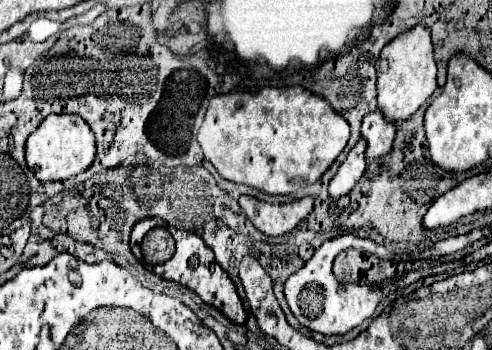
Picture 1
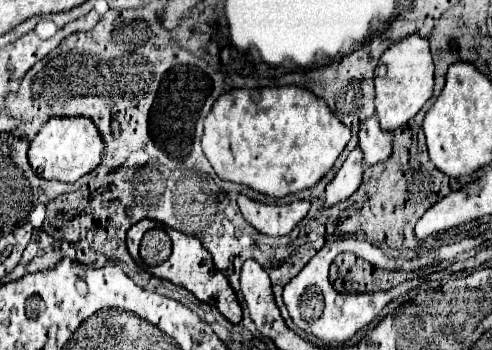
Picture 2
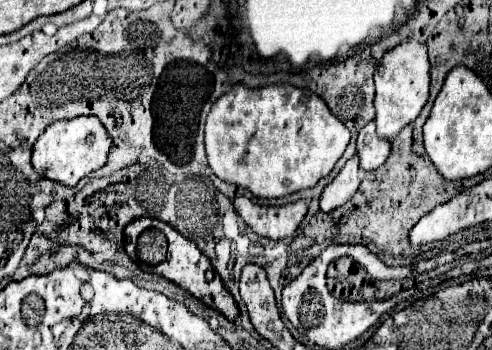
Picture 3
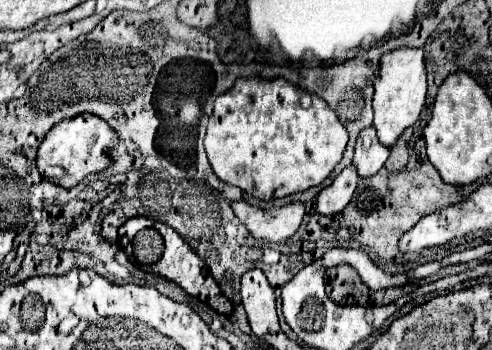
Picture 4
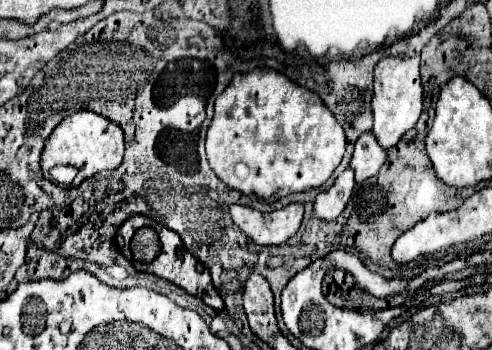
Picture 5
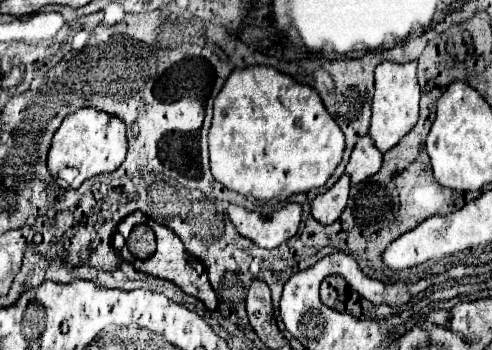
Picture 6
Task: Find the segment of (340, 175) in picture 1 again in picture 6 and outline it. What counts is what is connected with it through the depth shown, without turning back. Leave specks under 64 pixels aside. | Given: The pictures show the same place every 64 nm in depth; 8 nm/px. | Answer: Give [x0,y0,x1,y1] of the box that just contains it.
[312,174,350,224]

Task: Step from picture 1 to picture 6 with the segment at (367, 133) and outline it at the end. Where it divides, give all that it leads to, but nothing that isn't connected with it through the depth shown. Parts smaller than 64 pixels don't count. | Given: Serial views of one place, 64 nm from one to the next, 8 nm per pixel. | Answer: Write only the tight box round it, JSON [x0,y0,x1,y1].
[346,136,382,184]

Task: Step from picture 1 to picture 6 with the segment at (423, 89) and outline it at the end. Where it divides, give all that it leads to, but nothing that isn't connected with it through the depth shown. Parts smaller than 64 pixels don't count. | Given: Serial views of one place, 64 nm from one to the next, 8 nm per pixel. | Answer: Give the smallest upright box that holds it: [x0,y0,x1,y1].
[370,62,420,152]

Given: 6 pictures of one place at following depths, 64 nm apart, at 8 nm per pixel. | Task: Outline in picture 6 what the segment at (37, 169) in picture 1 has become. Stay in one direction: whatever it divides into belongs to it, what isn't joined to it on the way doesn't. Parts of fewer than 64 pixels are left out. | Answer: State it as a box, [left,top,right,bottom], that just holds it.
[46,108,128,188]

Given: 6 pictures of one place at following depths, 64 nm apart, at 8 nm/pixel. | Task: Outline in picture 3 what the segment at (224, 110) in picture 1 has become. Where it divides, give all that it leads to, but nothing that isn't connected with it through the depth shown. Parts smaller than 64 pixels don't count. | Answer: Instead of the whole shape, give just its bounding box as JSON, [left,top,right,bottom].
[206,84,350,198]

